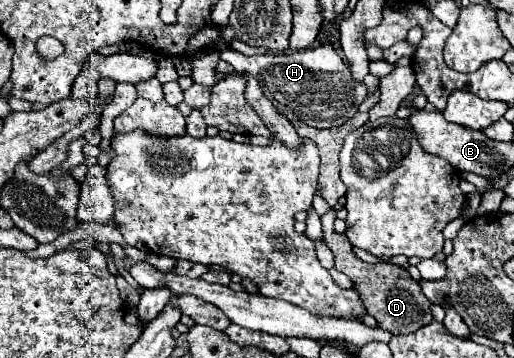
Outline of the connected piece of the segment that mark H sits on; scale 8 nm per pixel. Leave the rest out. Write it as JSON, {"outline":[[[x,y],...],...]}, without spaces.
{"outline":[[[331,44],[283,52],[283,54],[265,54],[265,56],[245,56],[233,48],[225,48],[219,54],[221,60],[229,62],[237,72],[247,72],[259,80],[263,96],[283,112],[289,122],[301,120],[315,128],[333,128],[341,126],[357,112],[359,104],[367,96],[367,86],[351,78],[349,66],[335,52]]]}

